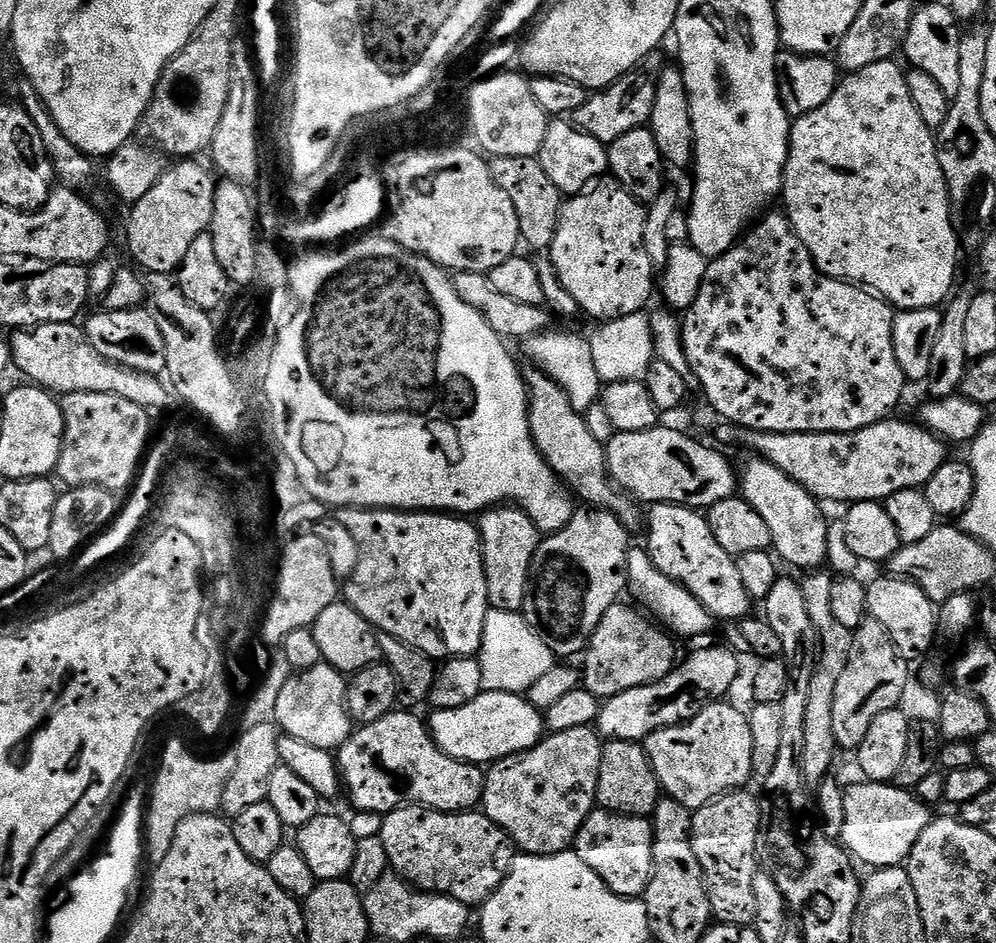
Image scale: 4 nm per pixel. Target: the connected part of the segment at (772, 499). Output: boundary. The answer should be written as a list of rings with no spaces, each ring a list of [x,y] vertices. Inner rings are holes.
[[[752,458],[744,472],[742,468],[738,476],[738,488],[743,499],[754,506],[754,510],[762,514],[766,526],[770,526],[772,548],[783,563],[785,560],[803,570],[816,570],[823,565],[820,563],[828,556],[828,524],[820,513],[821,505],[816,497],[782,474],[778,466],[759,458]]]

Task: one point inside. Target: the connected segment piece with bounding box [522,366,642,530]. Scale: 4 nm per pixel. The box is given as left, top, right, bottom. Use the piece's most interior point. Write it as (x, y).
(559, 433)

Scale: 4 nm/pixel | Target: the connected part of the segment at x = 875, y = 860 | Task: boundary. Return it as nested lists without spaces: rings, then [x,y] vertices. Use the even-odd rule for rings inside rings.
[[[895,783],[888,784],[856,784],[844,793],[846,820],[842,822],[840,840],[843,847],[857,861],[869,864],[869,869],[895,868],[907,861],[910,850],[914,850],[914,842],[922,838],[922,830],[934,819],[934,812],[929,805],[923,804],[909,789],[897,788]]]

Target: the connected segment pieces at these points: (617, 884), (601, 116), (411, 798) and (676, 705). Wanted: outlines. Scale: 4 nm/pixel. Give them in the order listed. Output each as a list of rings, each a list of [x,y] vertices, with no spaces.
[[[597,807],[582,822],[574,851],[619,896],[643,897],[654,871],[652,863],[652,825],[643,816],[617,816]]]
[[[657,50],[646,54],[640,64],[614,81],[609,88],[593,91],[588,100],[578,106],[578,110],[570,113],[571,123],[580,131],[590,134],[590,138],[598,138],[598,142],[606,146],[622,138],[622,134],[630,134],[630,130],[645,127],[652,119],[654,90],[658,90],[658,78],[666,64],[662,53]]]
[[[393,710],[387,712],[382,718],[378,718],[378,722],[370,722],[369,724],[357,727],[352,735],[348,737],[348,741],[344,743],[338,750],[338,765],[340,779],[343,787],[348,790],[348,796],[352,799],[352,804],[360,812],[380,812],[379,814],[387,814],[393,812],[395,808],[403,808],[408,805],[423,806],[425,808],[432,808],[436,812],[467,812],[475,809],[477,805],[483,801],[484,798],[484,774],[483,767],[467,764],[458,758],[450,758],[443,752],[443,750],[432,741],[429,733],[427,723],[423,719],[419,720],[416,717],[417,713],[412,710]]]
[[[700,648],[689,660],[681,659],[664,680],[607,697],[601,703],[595,727],[605,741],[643,742],[658,730],[693,720],[699,709],[727,697],[724,695],[735,686],[739,676],[740,660],[730,649]]]

